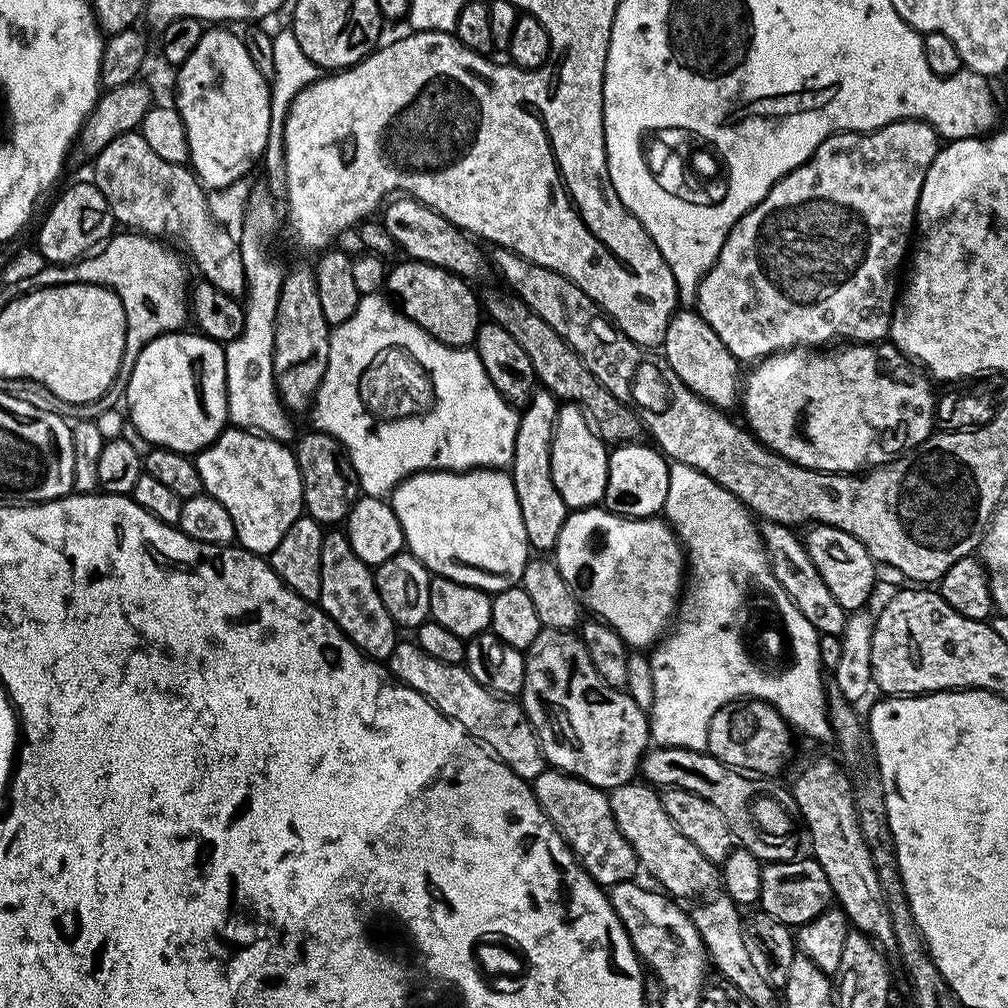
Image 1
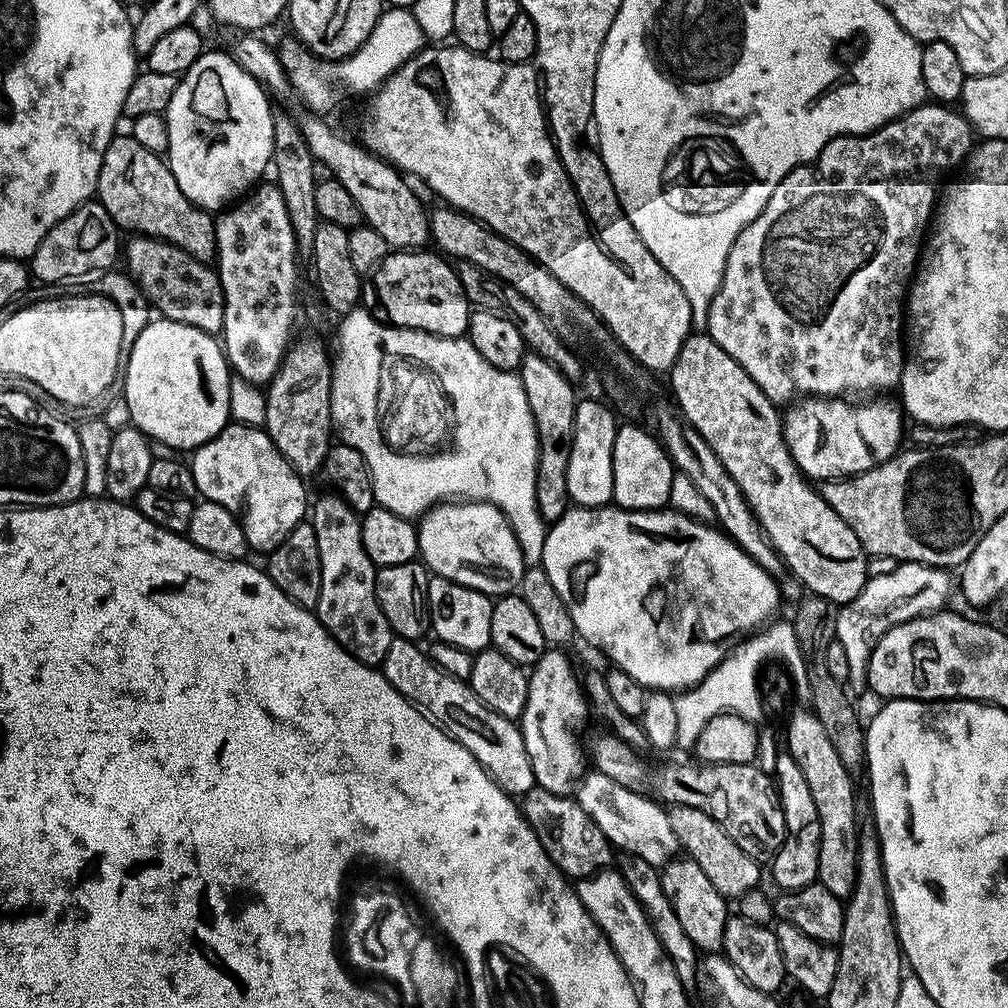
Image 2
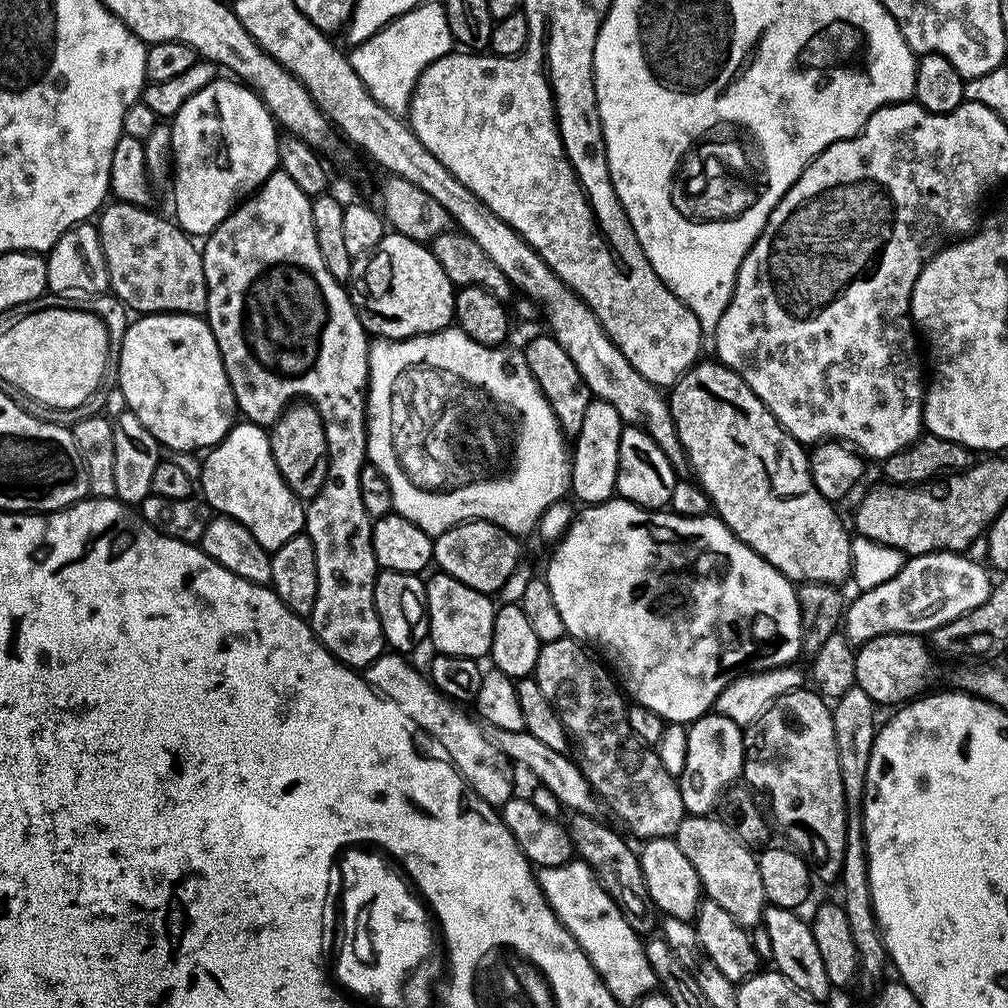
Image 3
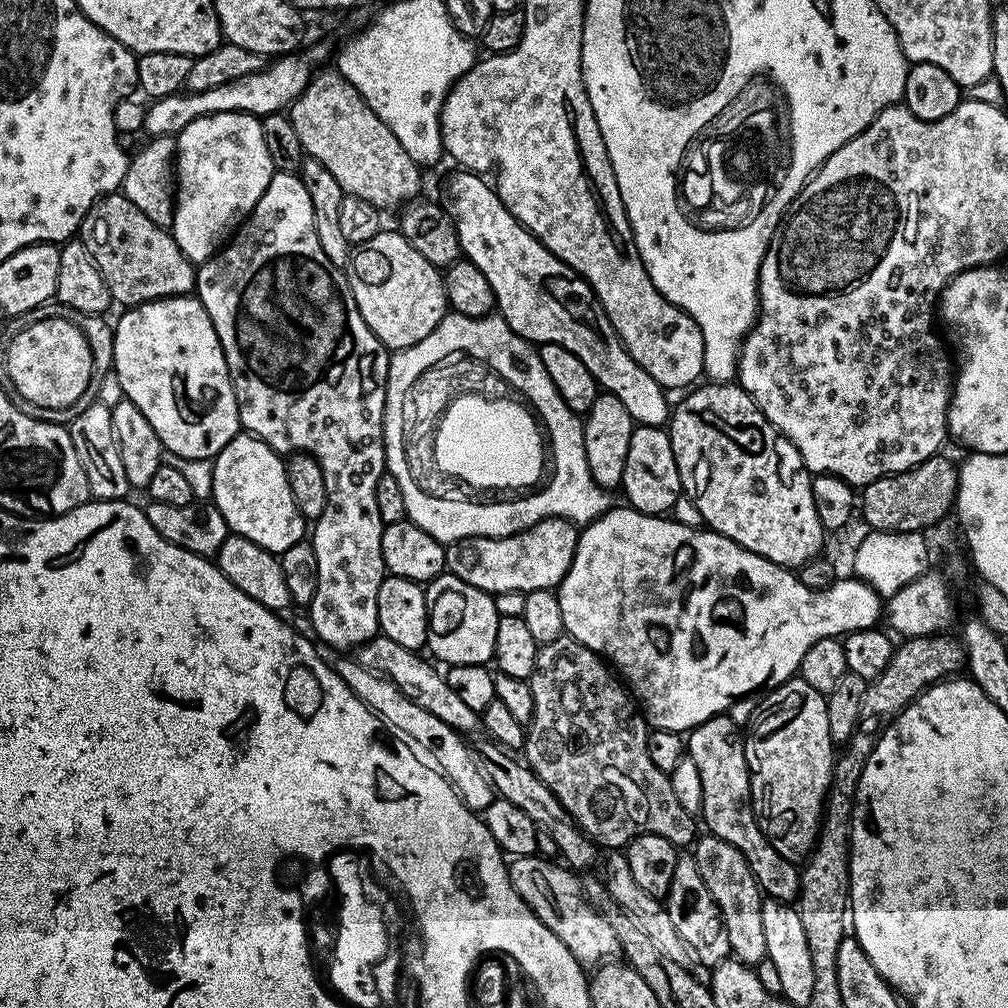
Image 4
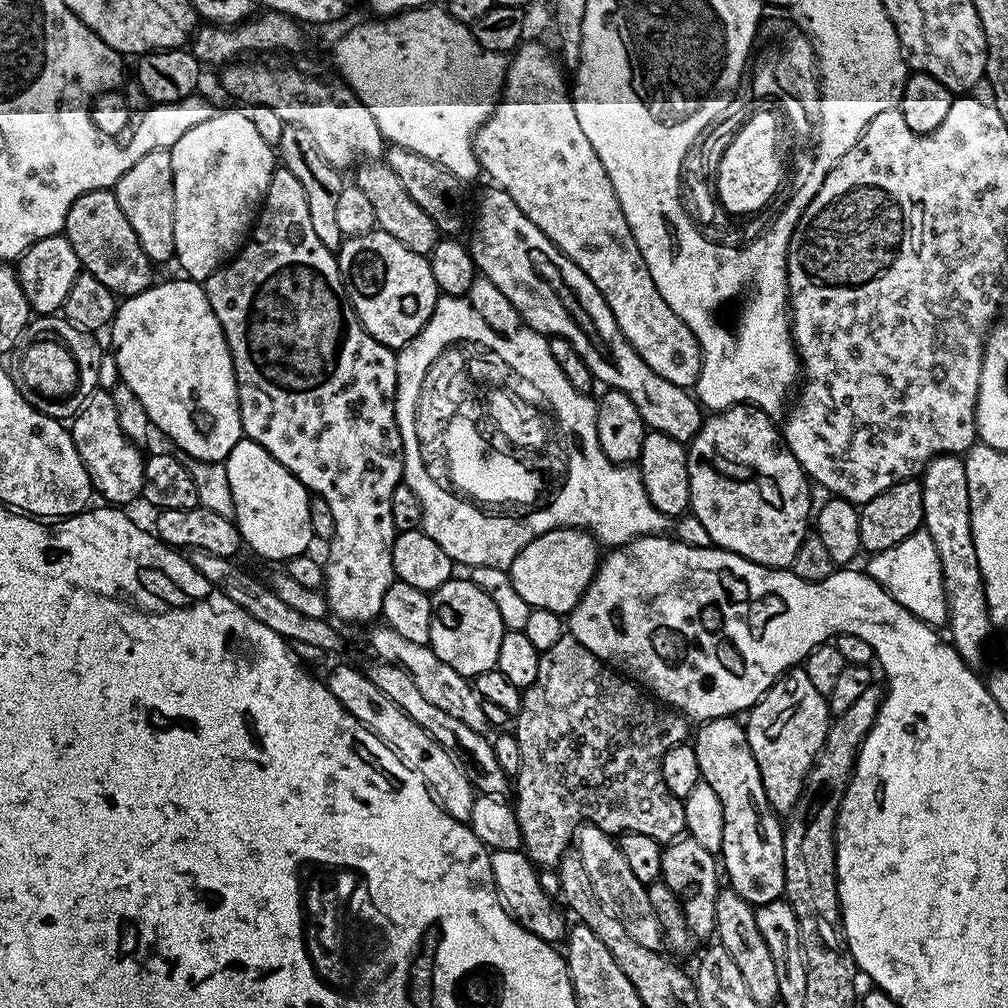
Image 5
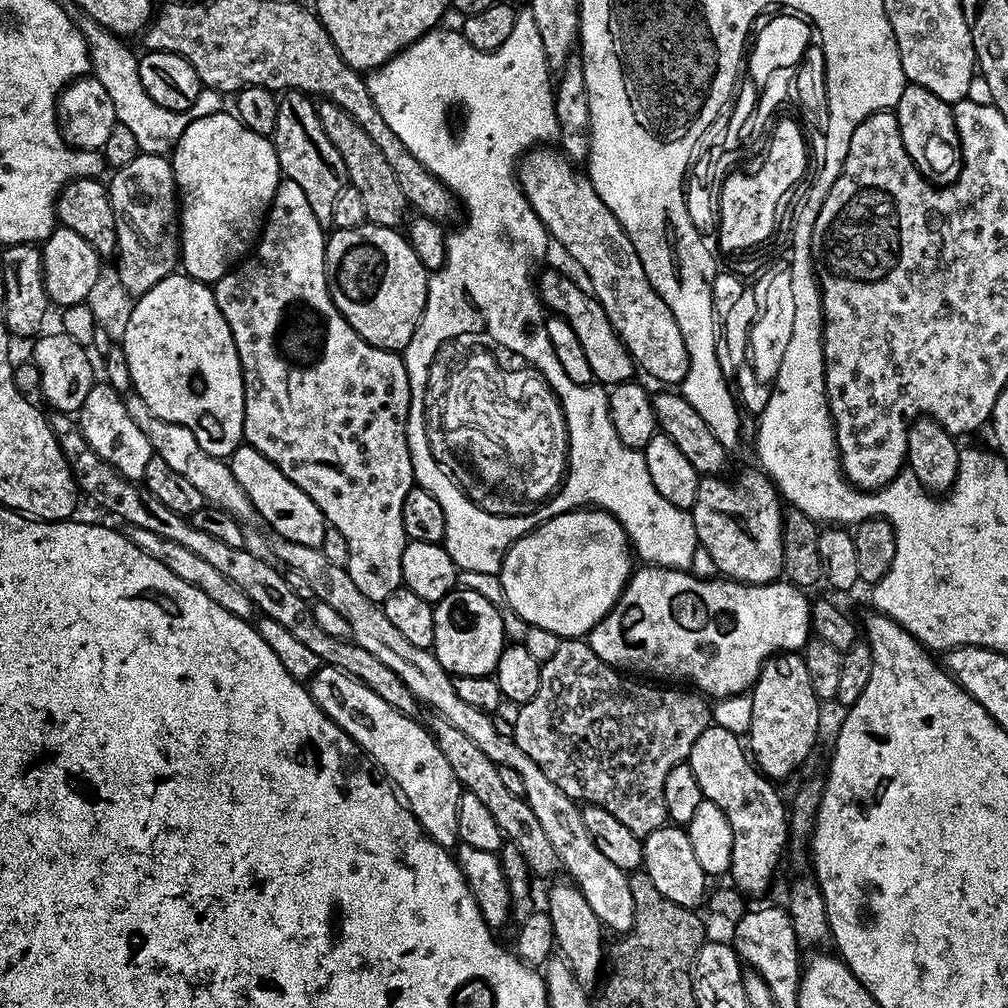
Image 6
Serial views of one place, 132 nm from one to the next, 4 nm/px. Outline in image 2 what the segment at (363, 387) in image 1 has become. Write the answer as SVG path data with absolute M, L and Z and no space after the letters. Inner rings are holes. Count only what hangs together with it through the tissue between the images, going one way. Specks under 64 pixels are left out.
M380 352L380 360L376 364L374 403L376 404L376 432L380 435L380 444L384 444L384 448L388 448L388 452L392 452L392 456L404 456L407 460L428 460L432 452L445 452L456 448L457 429L460 428L460 415L456 413L456 396L452 392L448 392L444 380L440 380L440 371L432 368L432 364L424 364L424 360L420 360L420 356L411 356L408 352Z

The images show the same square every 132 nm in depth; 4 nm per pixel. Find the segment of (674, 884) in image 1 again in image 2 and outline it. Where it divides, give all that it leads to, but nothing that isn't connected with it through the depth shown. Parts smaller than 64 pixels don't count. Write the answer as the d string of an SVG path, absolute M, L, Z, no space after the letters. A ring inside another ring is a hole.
M588 770L580 777L574 798L580 803L582 810L586 810L590 818L594 818L598 830L606 834L613 849L621 853L629 852L650 862L650 866L663 869L664 865L677 859L681 851L680 843L678 838L674 838L674 830L670 830L670 818L665 805L651 795L648 797L644 794L643 791L622 786L622 782L614 778L606 778L606 774Z

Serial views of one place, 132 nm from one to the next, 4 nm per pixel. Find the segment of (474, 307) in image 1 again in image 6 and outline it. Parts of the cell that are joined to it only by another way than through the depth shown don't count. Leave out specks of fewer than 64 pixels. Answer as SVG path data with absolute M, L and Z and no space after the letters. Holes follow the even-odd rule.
M367 222L357 228L335 229L327 237L324 246L324 269L334 306L338 306L352 329L376 348L403 350L410 342L414 330L420 325L420 315L426 306L430 275L422 262L418 262L418 254L414 254L407 239L395 228L383 228Z

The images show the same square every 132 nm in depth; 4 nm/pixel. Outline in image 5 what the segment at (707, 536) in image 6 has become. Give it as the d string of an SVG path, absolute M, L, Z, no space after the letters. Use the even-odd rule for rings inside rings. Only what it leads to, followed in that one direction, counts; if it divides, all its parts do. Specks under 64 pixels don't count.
M740 403L722 412L712 412L703 421L700 432L686 444L690 478L688 502L691 515L706 526L715 547L767 568L788 570L794 562L794 554L798 554L798 546L810 535L814 503L808 497L808 477L784 443L781 429L772 424L775 424L773 417L750 404Z

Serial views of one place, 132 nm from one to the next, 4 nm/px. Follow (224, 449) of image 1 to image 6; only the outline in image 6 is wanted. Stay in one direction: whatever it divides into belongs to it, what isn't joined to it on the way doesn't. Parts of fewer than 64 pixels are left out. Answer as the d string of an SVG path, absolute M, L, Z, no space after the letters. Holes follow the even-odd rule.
M241 446L232 453L230 463L234 478L248 495L255 515L261 516L277 532L275 535L279 539L319 548L326 527L322 510L318 510L316 503L298 486L294 486L294 482L290 482L290 478L286 478L286 474L282 474L274 462L270 462L258 450Z

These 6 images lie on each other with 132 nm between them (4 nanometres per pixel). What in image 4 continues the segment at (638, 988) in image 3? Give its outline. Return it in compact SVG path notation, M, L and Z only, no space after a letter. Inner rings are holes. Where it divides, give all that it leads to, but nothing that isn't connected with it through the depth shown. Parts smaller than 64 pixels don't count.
M540 854L515 857L508 864L510 882L514 890L534 910L539 920L546 921L549 928L574 954L574 958L581 966L599 966L609 958L616 958L621 955L618 934L614 934L614 928L606 922L603 913L596 911L587 900L584 899L582 891L582 880L575 871L569 870L563 863L551 864L543 860ZM577 876L577 877L576 877ZM548 908L552 911L552 917L548 917Z

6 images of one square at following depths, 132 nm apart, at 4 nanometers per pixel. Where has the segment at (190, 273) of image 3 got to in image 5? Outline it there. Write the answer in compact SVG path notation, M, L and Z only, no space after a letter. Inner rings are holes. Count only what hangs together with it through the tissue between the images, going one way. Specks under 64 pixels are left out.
M103 188L82 194L66 214L62 234L70 246L74 246L81 269L98 278L98 282L102 282L102 286L109 288L117 297L137 296L152 287L154 265L142 250L130 222L126 222L126 214L122 214L118 206L115 191Z

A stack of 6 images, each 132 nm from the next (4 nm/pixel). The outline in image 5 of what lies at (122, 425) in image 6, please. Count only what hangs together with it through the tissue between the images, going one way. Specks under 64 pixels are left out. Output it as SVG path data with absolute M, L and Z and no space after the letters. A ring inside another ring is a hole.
M95 390L85 395L79 412L70 420L70 431L74 446L88 471L91 487L94 489L95 495L97 492L104 499L101 501L112 506L128 506L124 504L130 503L131 500L139 501L141 499L140 491L142 490L142 470L144 469L145 457L140 456L139 450L141 449L131 440L128 440L126 434L123 433L111 391Z

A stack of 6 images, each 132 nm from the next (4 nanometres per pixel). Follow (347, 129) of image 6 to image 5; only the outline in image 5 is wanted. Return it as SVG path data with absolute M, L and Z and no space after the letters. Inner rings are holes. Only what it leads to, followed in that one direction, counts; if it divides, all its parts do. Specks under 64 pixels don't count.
M365 159L356 165L354 175L354 183L358 190L366 193L373 206L377 229L398 238L398 242L414 250L414 254L427 256L436 241L441 239L442 233L434 226L434 218L430 218L430 214L426 214L422 206L418 206L418 202L410 198L410 194L406 194L398 174L394 174L394 170L390 170L390 166L383 159Z

